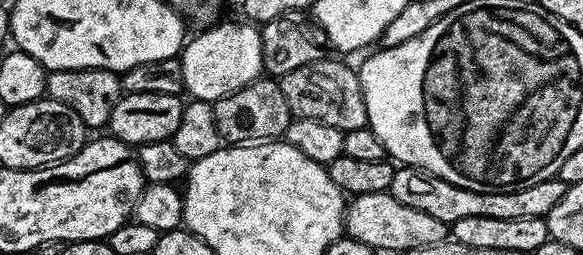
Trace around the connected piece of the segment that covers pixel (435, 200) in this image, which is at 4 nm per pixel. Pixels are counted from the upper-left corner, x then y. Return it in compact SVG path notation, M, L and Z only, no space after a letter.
M402 165L395 168L389 193L404 207L416 207L416 211L424 211L424 215L432 215L436 219L453 223L460 219L469 219L471 215L488 215L488 219L528 219L529 217L544 217L560 199L564 199L567 185L557 177L550 177L544 183L536 183L536 187L524 187L524 191L511 193L481 193L468 191L464 187L456 187L456 183L448 183L422 169L412 165Z

